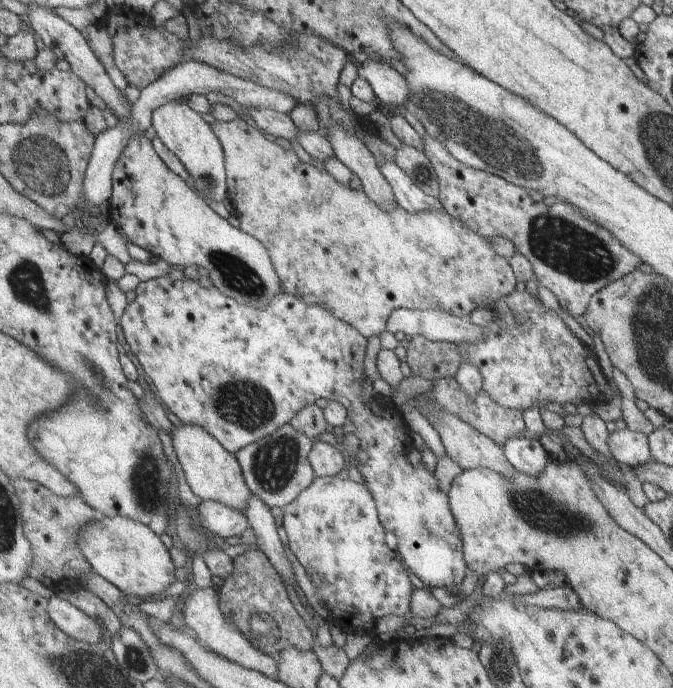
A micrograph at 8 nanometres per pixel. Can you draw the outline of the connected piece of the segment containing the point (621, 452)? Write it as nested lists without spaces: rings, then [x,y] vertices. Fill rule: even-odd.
[[[616,428],[608,434],[606,444],[616,462],[626,464],[632,469],[644,466],[652,459],[648,437],[642,432]]]

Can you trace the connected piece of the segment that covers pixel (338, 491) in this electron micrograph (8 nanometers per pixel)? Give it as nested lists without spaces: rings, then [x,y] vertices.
[[[326,476],[326,478],[315,477],[314,482],[306,491],[303,491],[299,495],[298,499],[294,499],[287,507],[282,509],[283,516],[283,527],[288,536],[288,546],[292,550],[292,554],[296,556],[298,562],[304,566],[308,576],[312,579],[314,586],[319,589],[318,596],[324,602],[324,606],[331,611],[337,619],[345,620],[348,623],[356,624],[375,624],[378,618],[384,618],[384,616],[390,616],[390,614],[397,614],[398,616],[403,616],[408,614],[411,610],[411,600],[412,596],[412,582],[410,582],[410,576],[402,564],[402,560],[396,556],[396,552],[392,552],[389,546],[386,546],[384,542],[384,524],[380,524],[378,520],[378,512],[376,512],[376,506],[378,503],[376,500],[372,500],[371,491],[366,485],[358,484],[349,478],[338,478]]]

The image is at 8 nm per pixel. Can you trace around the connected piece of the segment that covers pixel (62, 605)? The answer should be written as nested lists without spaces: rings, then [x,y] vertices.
[[[56,595],[46,599],[46,602],[48,602],[46,612],[48,612],[50,620],[68,633],[68,636],[76,637],[76,640],[84,640],[84,643],[87,644],[96,644],[101,640],[100,624],[74,604]]]

